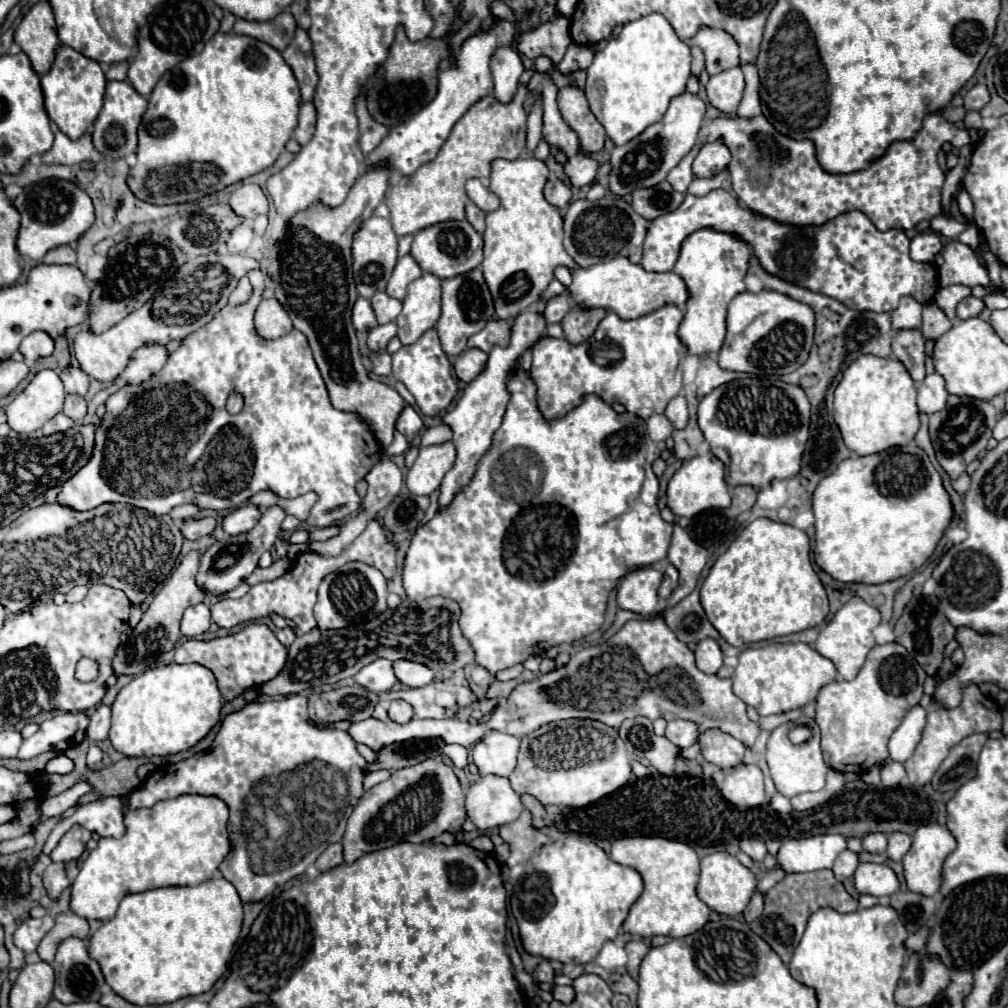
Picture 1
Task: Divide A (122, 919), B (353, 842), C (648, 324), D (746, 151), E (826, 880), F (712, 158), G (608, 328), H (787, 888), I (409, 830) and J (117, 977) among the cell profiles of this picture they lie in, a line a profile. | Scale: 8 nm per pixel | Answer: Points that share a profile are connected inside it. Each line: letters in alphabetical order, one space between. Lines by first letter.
A J
B I
C G
D
E H
F

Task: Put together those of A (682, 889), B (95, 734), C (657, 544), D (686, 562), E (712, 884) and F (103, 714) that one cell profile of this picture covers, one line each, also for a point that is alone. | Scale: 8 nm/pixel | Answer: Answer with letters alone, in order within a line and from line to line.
A
B F
C
D
E

